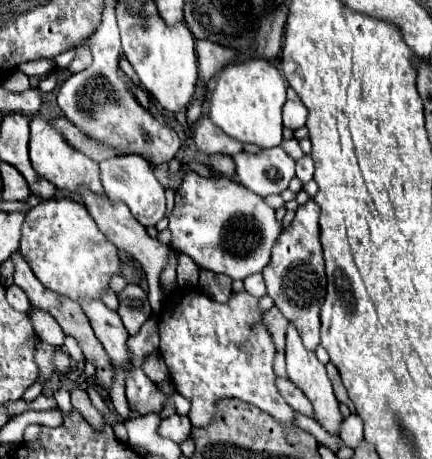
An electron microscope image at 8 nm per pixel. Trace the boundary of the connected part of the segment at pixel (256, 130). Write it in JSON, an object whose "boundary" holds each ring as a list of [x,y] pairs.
{"boundary":[[[246,60],[228,64],[210,94],[208,116],[228,136],[272,148],[282,142],[282,106],[286,102],[286,78],[268,60]]]}

